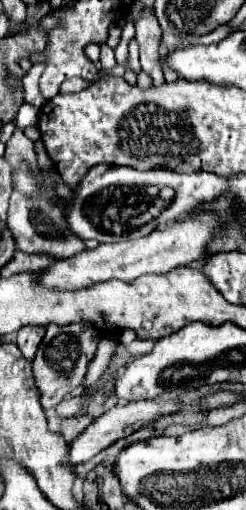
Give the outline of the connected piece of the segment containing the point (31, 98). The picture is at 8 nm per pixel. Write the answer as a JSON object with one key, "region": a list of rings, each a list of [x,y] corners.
{"region":[[[45,62],[33,64],[32,68],[25,75],[22,82],[25,102],[35,106],[37,109],[41,109],[43,104],[46,102],[39,90],[39,79],[44,69]]]}

